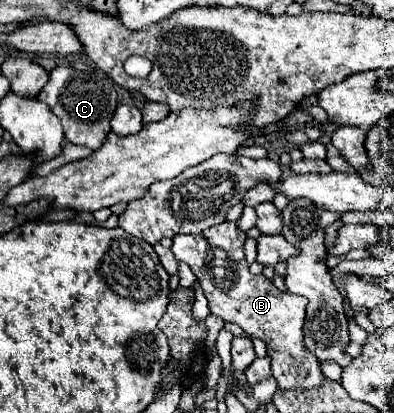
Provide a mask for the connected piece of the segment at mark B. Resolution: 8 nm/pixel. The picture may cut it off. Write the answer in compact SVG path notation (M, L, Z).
M225 220L199 234L177 234L173 238L171 252L177 260L183 260L191 266L209 300L209 310L215 316L235 322L253 338L267 342L267 354L273 358L273 376L277 378L279 388L309 390L323 386L327 378L321 372L321 362L303 344L305 298L281 292L263 274L251 274L243 254L245 240L247 236L241 232L237 222Z

